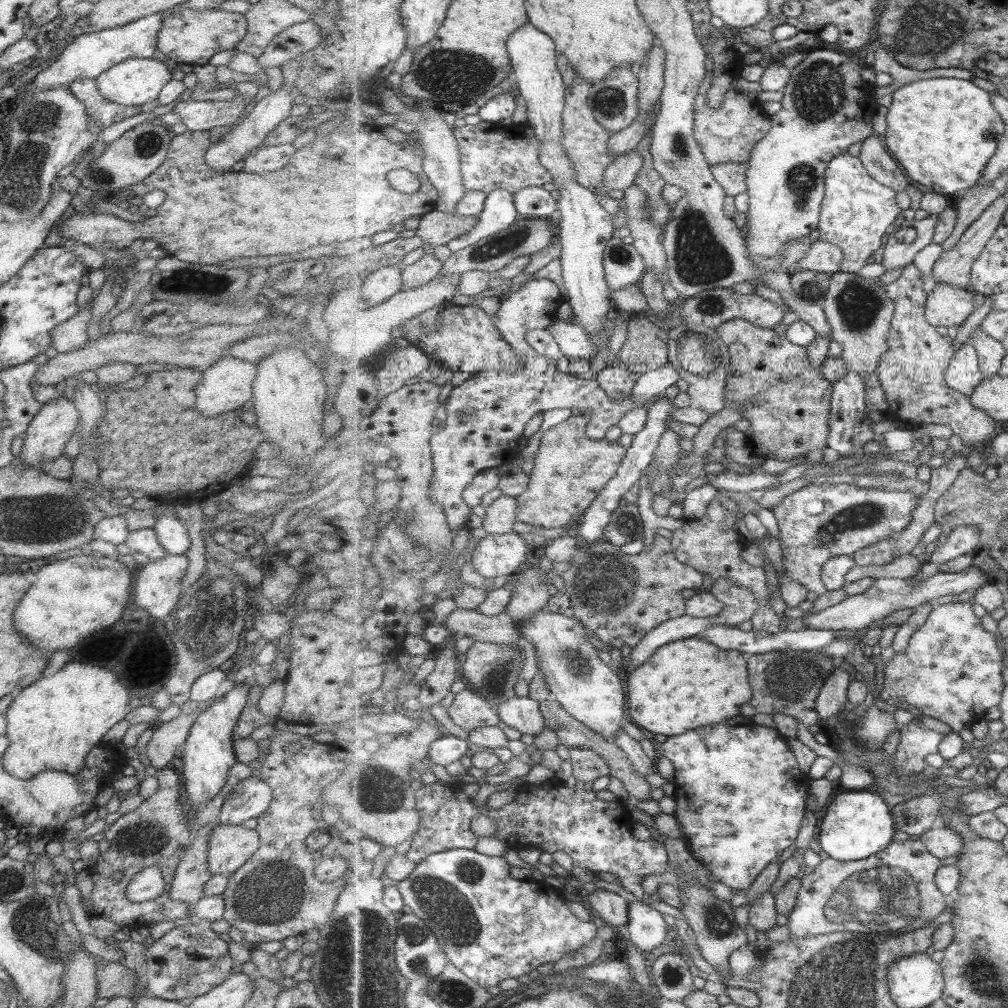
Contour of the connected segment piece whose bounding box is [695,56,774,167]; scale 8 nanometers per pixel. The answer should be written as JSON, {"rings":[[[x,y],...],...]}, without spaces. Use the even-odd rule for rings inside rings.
{"rings":[[[709,56],[707,62],[708,76],[700,88],[696,101],[696,138],[710,161],[712,167],[718,164],[744,164],[752,158],[755,146],[772,132],[774,119],[762,107],[762,102],[744,95],[742,90],[732,90],[727,102],[722,107],[712,107],[708,94],[715,77],[715,59]]]}

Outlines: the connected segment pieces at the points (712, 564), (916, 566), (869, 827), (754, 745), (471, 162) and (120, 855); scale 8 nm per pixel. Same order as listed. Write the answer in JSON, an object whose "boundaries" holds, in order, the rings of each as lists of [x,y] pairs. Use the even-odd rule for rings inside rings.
{"boundaries":[[[[714,500],[710,506],[709,512],[700,520],[686,520],[685,525],[681,529],[673,532],[672,542],[675,545],[676,554],[681,561],[699,569],[706,576],[710,576],[714,582],[720,579],[730,578],[736,580],[736,584],[744,584],[746,588],[752,588],[756,592],[756,596],[760,600],[760,611],[752,619],[753,629],[757,631],[768,631],[772,633],[780,633],[782,631],[782,617],[776,614],[776,610],[772,608],[770,603],[770,589],[768,589],[768,574],[764,568],[754,566],[746,559],[742,558],[742,554],[747,550],[750,541],[742,532],[740,532],[740,515],[744,515],[742,510],[737,507],[728,510],[721,506],[718,500]]],[[[904,555],[898,557],[892,564],[886,566],[856,566],[847,576],[847,583],[870,577],[870,578],[903,578],[910,579],[916,576],[922,568],[924,557]]],[[[875,789],[846,790],[838,794],[830,804],[821,830],[823,850],[836,860],[850,862],[872,858],[890,847],[896,838],[898,825],[893,807]]],[[[750,722],[748,726],[716,724],[716,726],[708,726],[708,728],[696,728],[694,732],[686,732],[684,736],[672,736],[665,739],[662,744],[658,741],[655,743],[657,755],[670,759],[676,769],[674,782],[676,794],[674,798],[677,802],[677,808],[673,815],[676,816],[678,822],[683,827],[683,840],[687,843],[690,852],[695,854],[696,858],[699,858],[703,864],[706,864],[710,872],[714,872],[714,878],[718,882],[724,882],[724,884],[735,890],[748,892],[760,878],[760,875],[768,870],[768,867],[776,862],[790,846],[796,845],[796,840],[800,838],[800,826],[804,822],[804,816],[806,816],[806,809],[808,808],[808,798],[810,798],[810,790],[812,790],[808,786],[811,786],[813,780],[811,776],[803,772],[799,764],[799,758],[796,758],[796,754],[792,752],[792,748],[787,740],[788,738],[780,733],[778,729],[772,730],[772,728],[758,726],[758,724]]],[[[528,122],[500,125],[488,130],[480,130],[478,125],[465,125],[456,128],[455,133],[462,153],[462,174],[470,191],[490,194],[498,189],[506,189],[516,194],[524,188],[542,187],[548,182],[556,182],[556,176],[551,169],[542,164],[543,145],[536,128]]],[[[168,767],[158,769],[154,775],[160,786],[149,798],[143,800],[134,811],[123,814],[112,823],[102,836],[110,843],[110,849],[100,854],[96,864],[92,864],[92,902],[95,916],[110,919],[116,924],[124,924],[129,928],[137,928],[158,921],[174,921],[176,918],[186,918],[190,913],[188,904],[170,899],[170,884],[174,880],[182,852],[187,850],[194,840],[191,832],[192,815],[186,815],[183,804],[180,803],[181,776]],[[157,866],[162,869],[167,888],[155,899],[144,902],[132,902],[126,896],[126,888],[135,874],[143,868]],[[122,871],[122,878],[114,880],[112,875]]]]}

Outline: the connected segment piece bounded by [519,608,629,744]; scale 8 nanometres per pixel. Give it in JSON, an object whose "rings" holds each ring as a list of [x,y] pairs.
{"rings":[[[547,608],[520,622],[526,642],[534,642],[539,672],[546,675],[557,701],[594,733],[617,744],[626,722],[624,718],[629,694],[626,694],[626,686],[618,670],[612,668],[612,663],[604,662],[600,658],[600,649],[590,642],[588,636],[592,632],[572,613],[560,614]]]}

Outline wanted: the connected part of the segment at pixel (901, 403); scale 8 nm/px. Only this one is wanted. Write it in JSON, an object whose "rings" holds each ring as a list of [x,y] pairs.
{"rings":[[[912,264],[887,290],[889,296],[896,301],[896,314],[888,336],[889,352],[881,359],[881,366],[875,376],[881,378],[888,393],[888,420],[894,425],[901,420],[909,420],[914,427],[924,423],[946,424],[954,434],[961,437],[965,448],[985,448],[998,430],[998,421],[978,408],[971,396],[952,390],[948,384],[948,368],[958,350],[954,348],[955,338],[940,335],[936,326],[927,318],[929,294],[924,290],[924,274],[916,264]]]}

